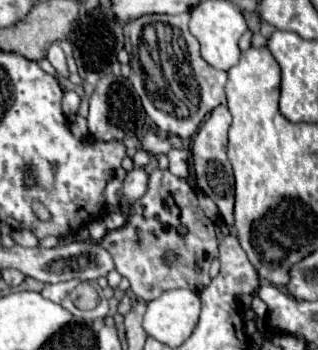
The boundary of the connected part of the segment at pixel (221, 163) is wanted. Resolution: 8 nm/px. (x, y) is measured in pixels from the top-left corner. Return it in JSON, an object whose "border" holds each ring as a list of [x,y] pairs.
{"border":[[[217,106],[211,116],[203,122],[203,126],[199,128],[195,140],[193,140],[193,168],[197,174],[197,184],[199,188],[219,206],[221,210],[221,218],[225,224],[233,226],[233,186],[235,186],[235,178],[233,178],[233,170],[231,170],[231,162],[227,158],[227,128],[231,124],[231,114],[227,110],[227,106]]]}

